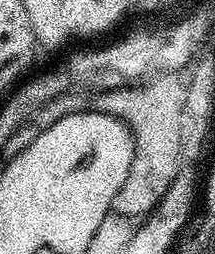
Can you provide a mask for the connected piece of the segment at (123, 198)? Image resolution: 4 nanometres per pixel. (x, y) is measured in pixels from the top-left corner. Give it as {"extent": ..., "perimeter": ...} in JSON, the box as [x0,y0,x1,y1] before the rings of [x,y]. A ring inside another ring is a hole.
{"extent":[92,68,190,219],"perimeter":[[[181,68],[162,72],[153,77],[154,81],[130,84],[124,89],[103,89],[92,94],[92,112],[118,117],[133,132],[135,139],[131,171],[113,200],[114,214],[130,219],[144,218],[156,209],[177,178],[177,170],[183,164],[181,128],[183,103],[187,99],[190,76],[188,68]]]}

